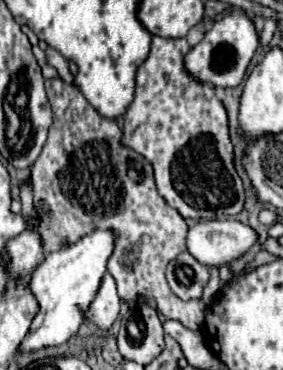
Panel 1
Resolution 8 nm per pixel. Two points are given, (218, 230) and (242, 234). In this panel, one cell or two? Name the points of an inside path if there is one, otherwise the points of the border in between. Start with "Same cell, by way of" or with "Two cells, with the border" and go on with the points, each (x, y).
Same cell, by way of (230, 229)

